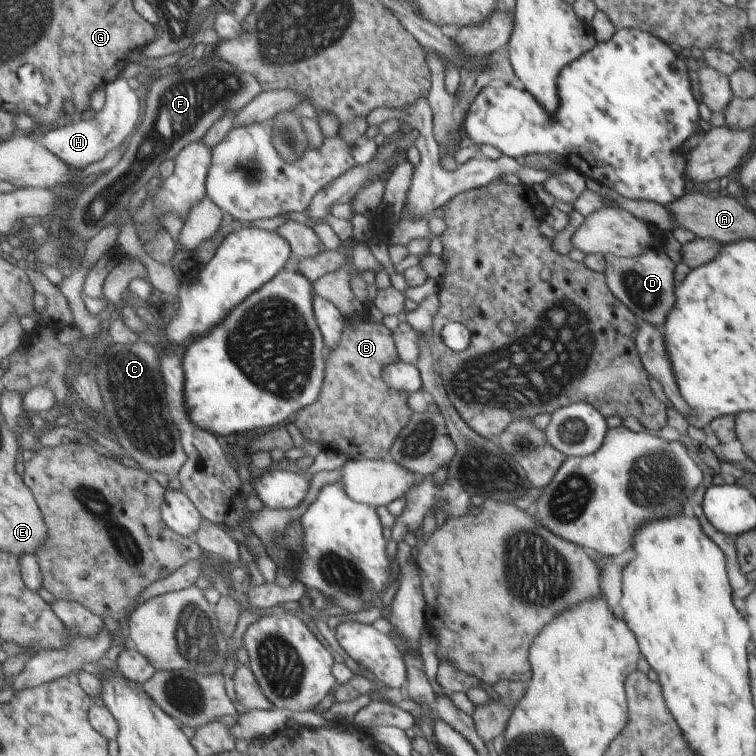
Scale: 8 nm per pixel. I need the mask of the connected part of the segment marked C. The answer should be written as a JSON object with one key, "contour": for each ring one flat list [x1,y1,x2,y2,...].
{"contour":[[139,340,129,344,111,342,101,356,96,373,112,422,113,440,133,458,130,463,148,473,166,474,169,480,179,477,188,456,179,427,169,418,171,412,167,408,166,382,159,348]]}

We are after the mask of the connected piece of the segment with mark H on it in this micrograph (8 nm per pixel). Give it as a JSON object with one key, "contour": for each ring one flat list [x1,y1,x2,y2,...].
{"contour":[[119,77,119,80,112,81,105,86,105,93,104,104,95,117,90,120,59,123,56,129,50,130,43,138,43,144,74,169,87,168,93,162,105,158,105,154,113,148,126,144,141,122,143,105,127,79]]}

